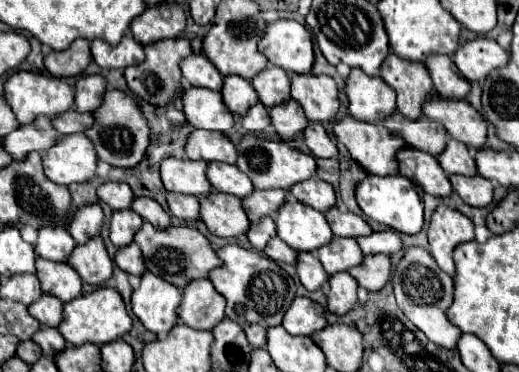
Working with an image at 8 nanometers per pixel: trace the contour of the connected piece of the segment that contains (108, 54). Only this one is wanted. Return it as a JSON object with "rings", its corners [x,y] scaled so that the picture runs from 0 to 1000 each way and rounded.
{"rings":[[[243,94],[224,126],[208,126],[200,105],[181,105],[173,116],[177,159],[200,185],[243,185],[247,175],[266,175],[277,164],[277,132],[258,99]]]}

